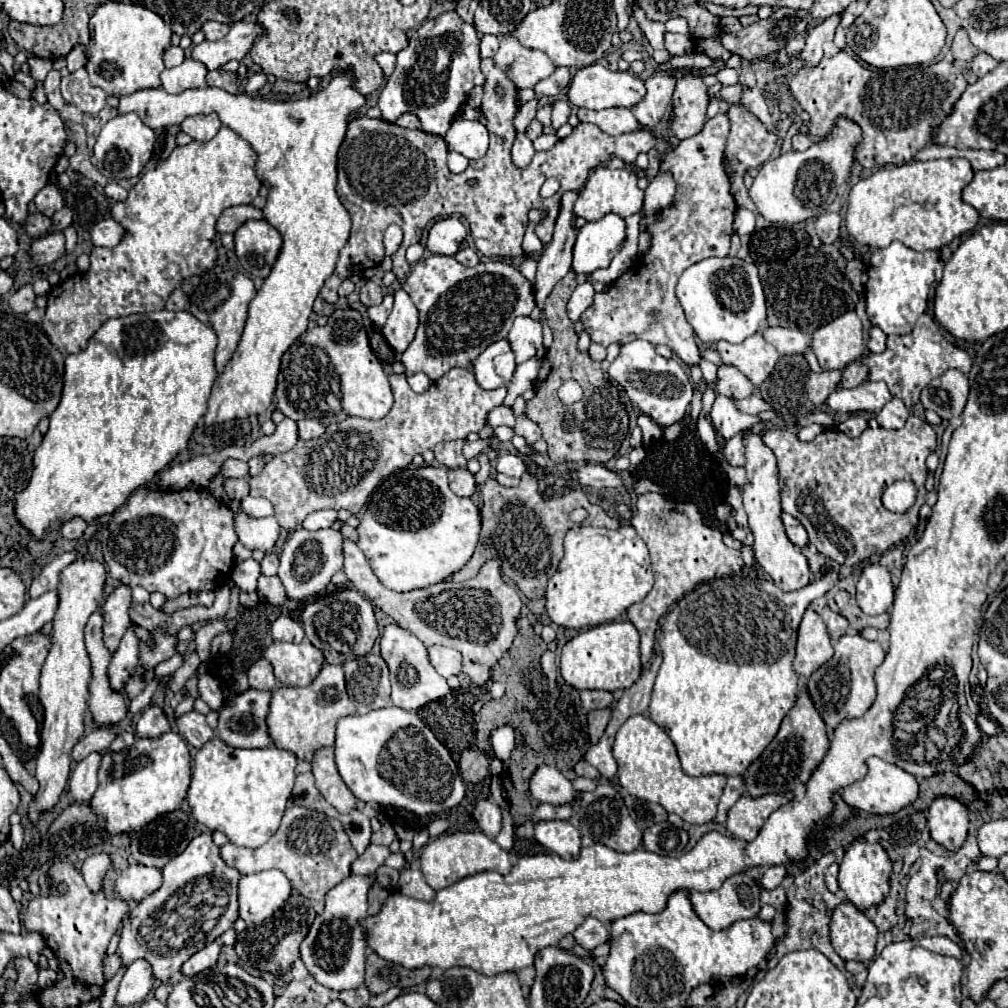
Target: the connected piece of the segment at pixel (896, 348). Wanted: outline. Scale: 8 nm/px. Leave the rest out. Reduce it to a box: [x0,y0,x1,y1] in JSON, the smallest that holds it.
[858,314,972,408]

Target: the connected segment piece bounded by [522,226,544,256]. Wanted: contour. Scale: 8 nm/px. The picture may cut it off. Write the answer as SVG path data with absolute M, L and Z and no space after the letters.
M530 226L528 230L526 230L526 234L524 234L524 242L522 242L522 250L524 250L524 254L538 254L538 252L542 252L542 242L538 240L538 236L534 234L534 228Z

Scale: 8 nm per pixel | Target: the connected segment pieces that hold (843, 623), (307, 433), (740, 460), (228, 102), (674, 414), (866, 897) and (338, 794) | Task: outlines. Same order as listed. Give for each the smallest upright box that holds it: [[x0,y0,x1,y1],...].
[[820,608,848,642],[298,420,324,440],[724,432,744,466],[118,70,364,426],[608,340,694,428],[838,840,892,912],[312,748,358,814]]

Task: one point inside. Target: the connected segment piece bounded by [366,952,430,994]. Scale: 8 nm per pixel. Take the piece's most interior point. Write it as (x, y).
(380, 975)

